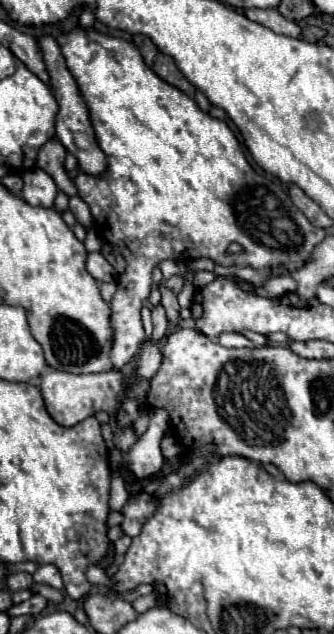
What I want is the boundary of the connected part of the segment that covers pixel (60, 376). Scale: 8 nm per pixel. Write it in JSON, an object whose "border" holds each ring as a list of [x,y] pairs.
{"border":[[[50,370],[40,376],[40,392],[48,414],[60,426],[74,426],[88,416],[94,416],[98,410],[112,412],[116,410],[116,400],[124,388],[124,376],[118,370],[108,370],[100,374],[68,374],[62,370]]]}

